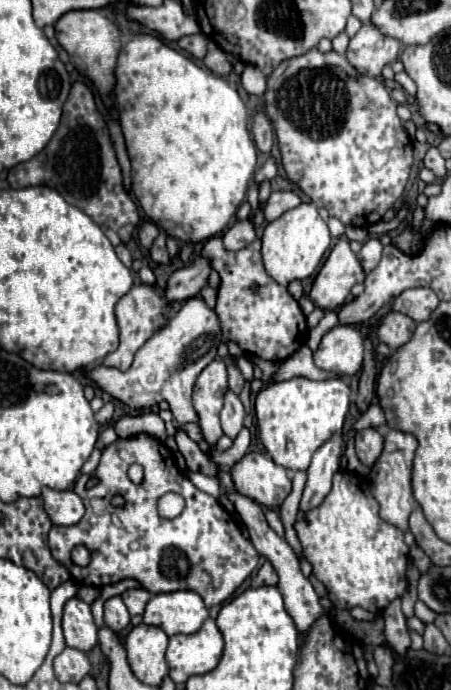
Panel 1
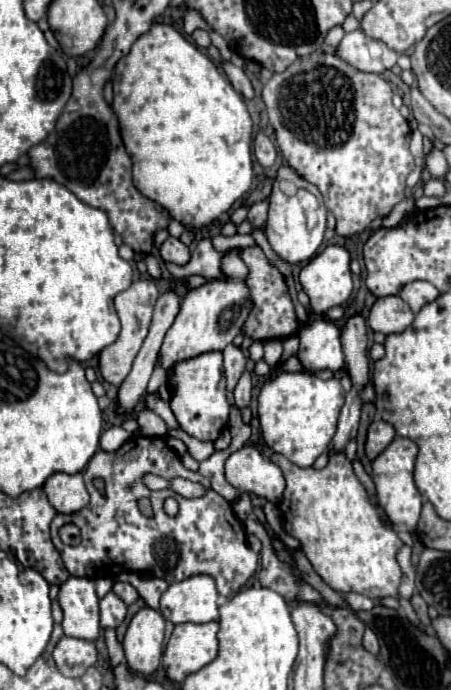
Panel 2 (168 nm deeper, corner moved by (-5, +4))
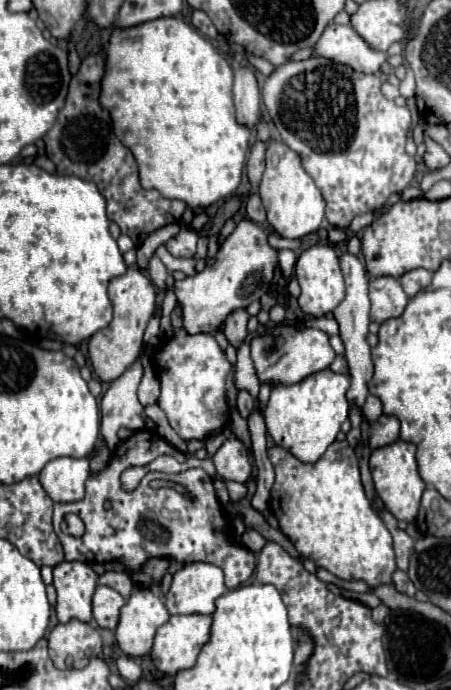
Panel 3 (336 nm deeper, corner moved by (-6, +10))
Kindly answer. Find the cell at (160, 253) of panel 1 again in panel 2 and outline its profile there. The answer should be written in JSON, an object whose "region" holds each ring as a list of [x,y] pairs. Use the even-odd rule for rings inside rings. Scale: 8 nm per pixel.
{"region":[[[169,236],[161,248],[159,248],[159,254],[165,262],[173,262],[173,264],[179,264],[179,266],[185,266],[189,262],[189,250],[183,242],[179,242],[177,238]]]}

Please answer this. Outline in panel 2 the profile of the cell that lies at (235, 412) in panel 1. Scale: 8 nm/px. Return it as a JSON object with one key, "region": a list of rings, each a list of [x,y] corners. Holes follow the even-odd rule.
{"region":[[[229,344],[223,350],[223,358],[225,358],[225,380],[227,380],[227,400],[231,406],[235,406],[235,398],[233,398],[233,390],[235,384],[241,376],[241,372],[245,370],[245,354],[241,352],[241,348]]]}

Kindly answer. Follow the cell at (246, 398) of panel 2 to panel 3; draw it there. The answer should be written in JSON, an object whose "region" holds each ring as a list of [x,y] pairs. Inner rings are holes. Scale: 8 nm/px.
{"region":[[[246,390],[238,392],[238,412],[242,414],[242,418],[248,418],[254,412],[254,398]]]}

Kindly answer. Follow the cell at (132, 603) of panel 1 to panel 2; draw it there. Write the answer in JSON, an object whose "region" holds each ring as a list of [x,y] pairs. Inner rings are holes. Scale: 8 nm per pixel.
{"region":[[[117,582],[117,584],[113,586],[113,592],[115,592],[125,604],[133,604],[133,602],[139,600],[137,590],[135,590],[131,584],[127,584],[127,582]]]}

